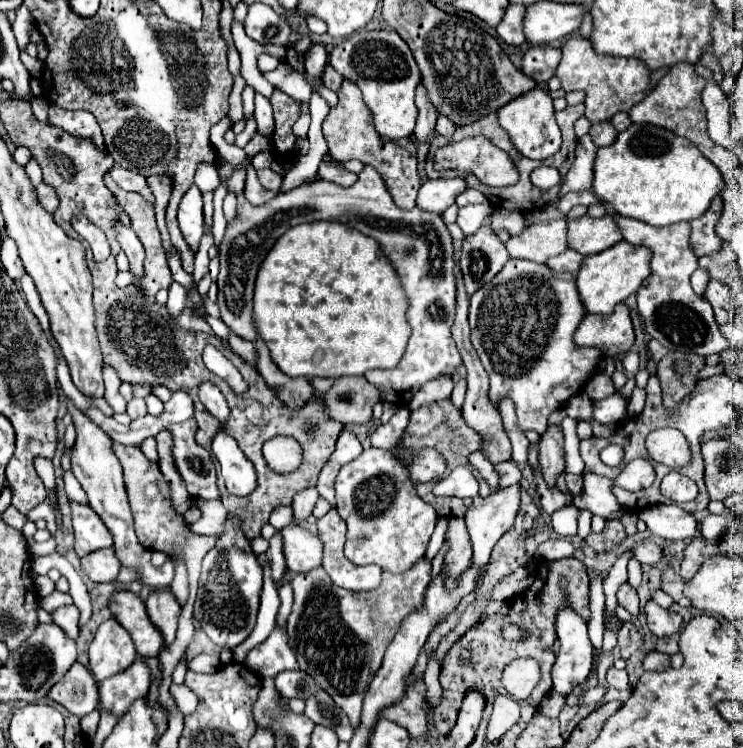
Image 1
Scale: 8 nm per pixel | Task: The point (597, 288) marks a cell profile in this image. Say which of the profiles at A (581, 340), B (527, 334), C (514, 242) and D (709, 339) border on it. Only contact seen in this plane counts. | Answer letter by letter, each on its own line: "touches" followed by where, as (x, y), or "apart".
A: touches (606, 315)
B: touches (578, 296)
C: apart
D: touches (650, 259)

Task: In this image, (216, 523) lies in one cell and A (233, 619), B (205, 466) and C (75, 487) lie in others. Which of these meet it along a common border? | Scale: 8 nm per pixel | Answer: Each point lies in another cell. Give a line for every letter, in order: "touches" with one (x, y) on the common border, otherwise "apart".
A: touches (224, 527)
B: touches (205, 500)
C: apart

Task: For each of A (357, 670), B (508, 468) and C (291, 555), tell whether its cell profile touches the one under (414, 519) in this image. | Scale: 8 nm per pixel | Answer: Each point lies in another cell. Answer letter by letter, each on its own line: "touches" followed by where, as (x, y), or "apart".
A: touches (403, 570)
B: apart
C: apart

